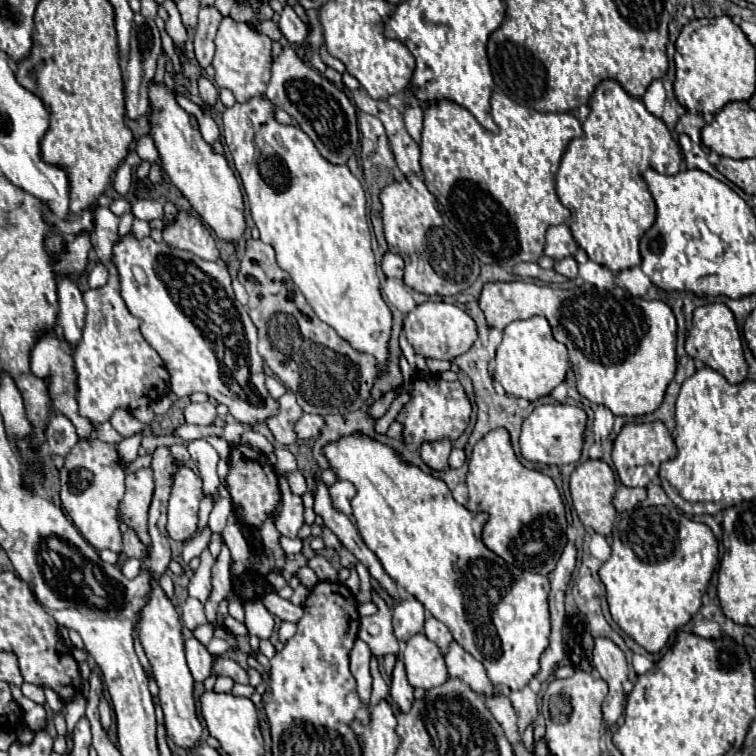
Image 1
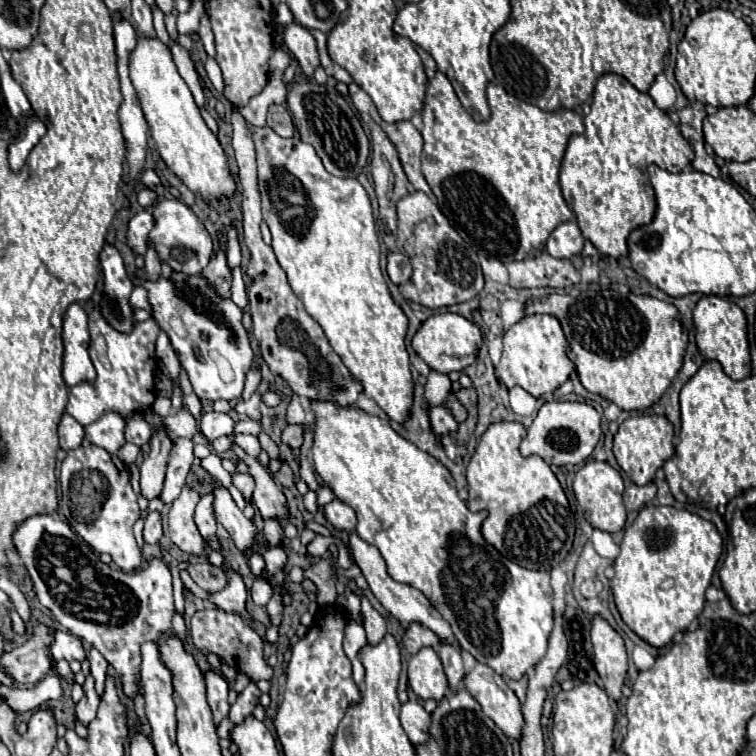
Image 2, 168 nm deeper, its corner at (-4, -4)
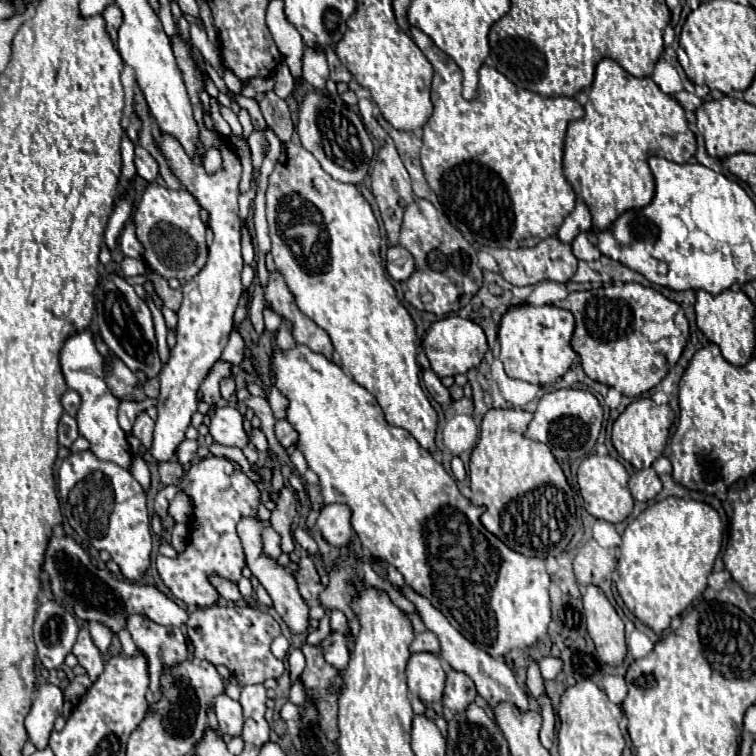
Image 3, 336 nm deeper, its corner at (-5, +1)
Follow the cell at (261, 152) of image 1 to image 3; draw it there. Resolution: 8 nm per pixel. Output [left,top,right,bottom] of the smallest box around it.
[266,143,436,451]

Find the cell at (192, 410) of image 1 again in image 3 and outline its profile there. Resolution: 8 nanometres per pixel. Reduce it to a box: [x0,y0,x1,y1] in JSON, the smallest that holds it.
[210,407,248,449]

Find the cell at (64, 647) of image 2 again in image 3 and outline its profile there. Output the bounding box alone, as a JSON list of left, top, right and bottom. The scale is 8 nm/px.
[72,629,104,681]

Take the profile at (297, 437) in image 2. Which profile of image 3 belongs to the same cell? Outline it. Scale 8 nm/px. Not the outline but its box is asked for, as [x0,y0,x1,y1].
[276,419,298,447]

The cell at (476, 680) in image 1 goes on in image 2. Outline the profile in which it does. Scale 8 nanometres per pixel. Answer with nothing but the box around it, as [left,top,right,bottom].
[463,664,523,738]

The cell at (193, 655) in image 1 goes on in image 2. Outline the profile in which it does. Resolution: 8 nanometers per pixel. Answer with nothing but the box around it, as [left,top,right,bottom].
[205,670,229,726]

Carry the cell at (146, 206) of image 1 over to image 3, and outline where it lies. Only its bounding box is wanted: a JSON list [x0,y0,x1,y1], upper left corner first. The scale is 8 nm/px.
[120,219,144,261]

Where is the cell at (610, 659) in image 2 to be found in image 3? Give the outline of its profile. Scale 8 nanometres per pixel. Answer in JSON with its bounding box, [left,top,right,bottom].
[584,585,626,667]

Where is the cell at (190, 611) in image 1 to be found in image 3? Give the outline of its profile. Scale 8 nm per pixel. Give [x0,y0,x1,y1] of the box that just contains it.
[186,603,286,685]

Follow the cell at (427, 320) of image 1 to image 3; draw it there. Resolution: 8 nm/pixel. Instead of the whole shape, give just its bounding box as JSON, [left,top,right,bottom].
[422,315,488,377]

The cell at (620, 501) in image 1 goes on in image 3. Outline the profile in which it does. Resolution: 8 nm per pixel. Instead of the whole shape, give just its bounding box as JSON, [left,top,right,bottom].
[628,467,662,501]

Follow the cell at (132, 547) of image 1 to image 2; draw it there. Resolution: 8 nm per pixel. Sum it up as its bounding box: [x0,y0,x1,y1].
[143,512,163,544]

